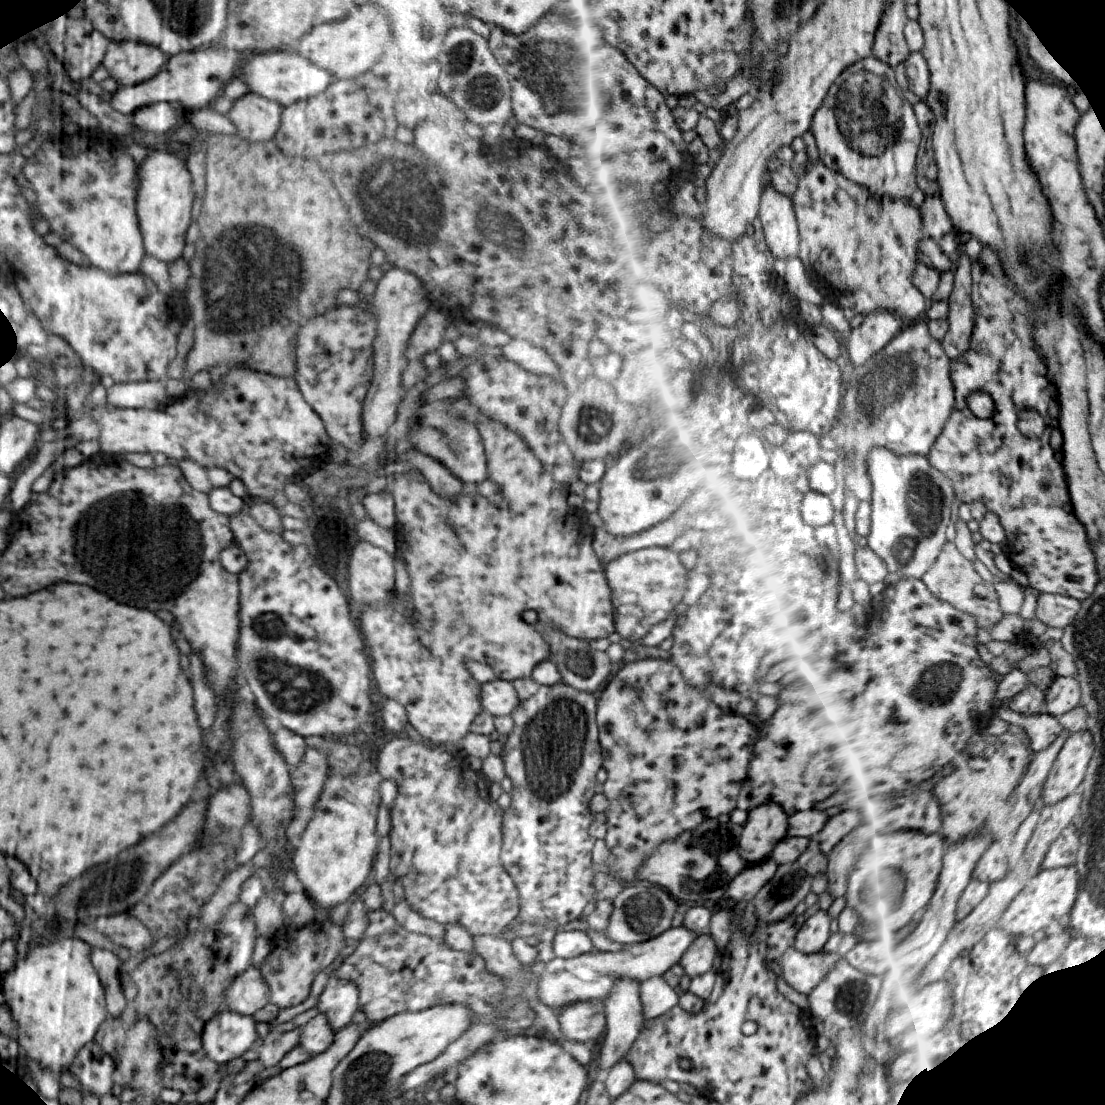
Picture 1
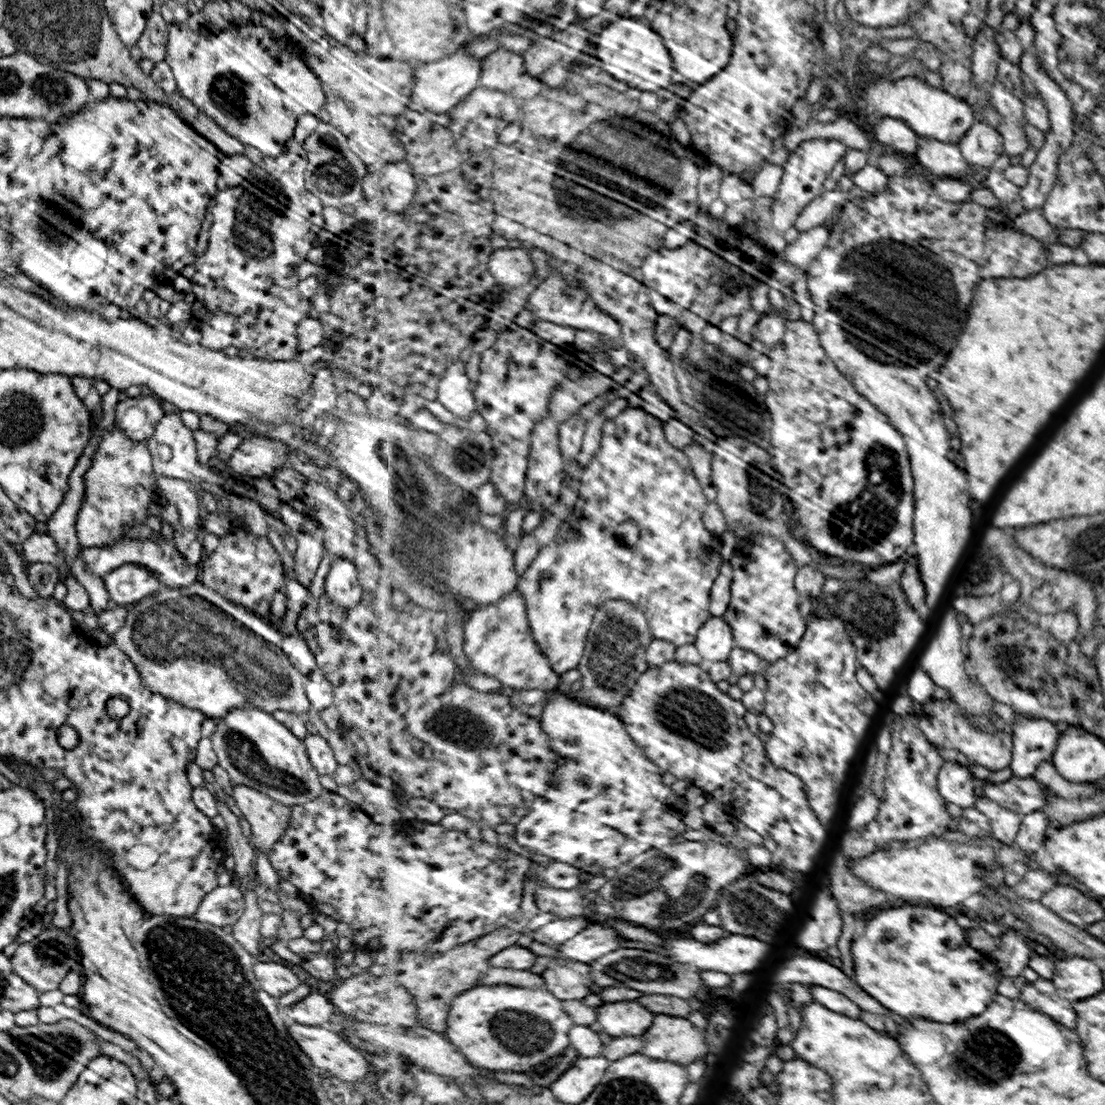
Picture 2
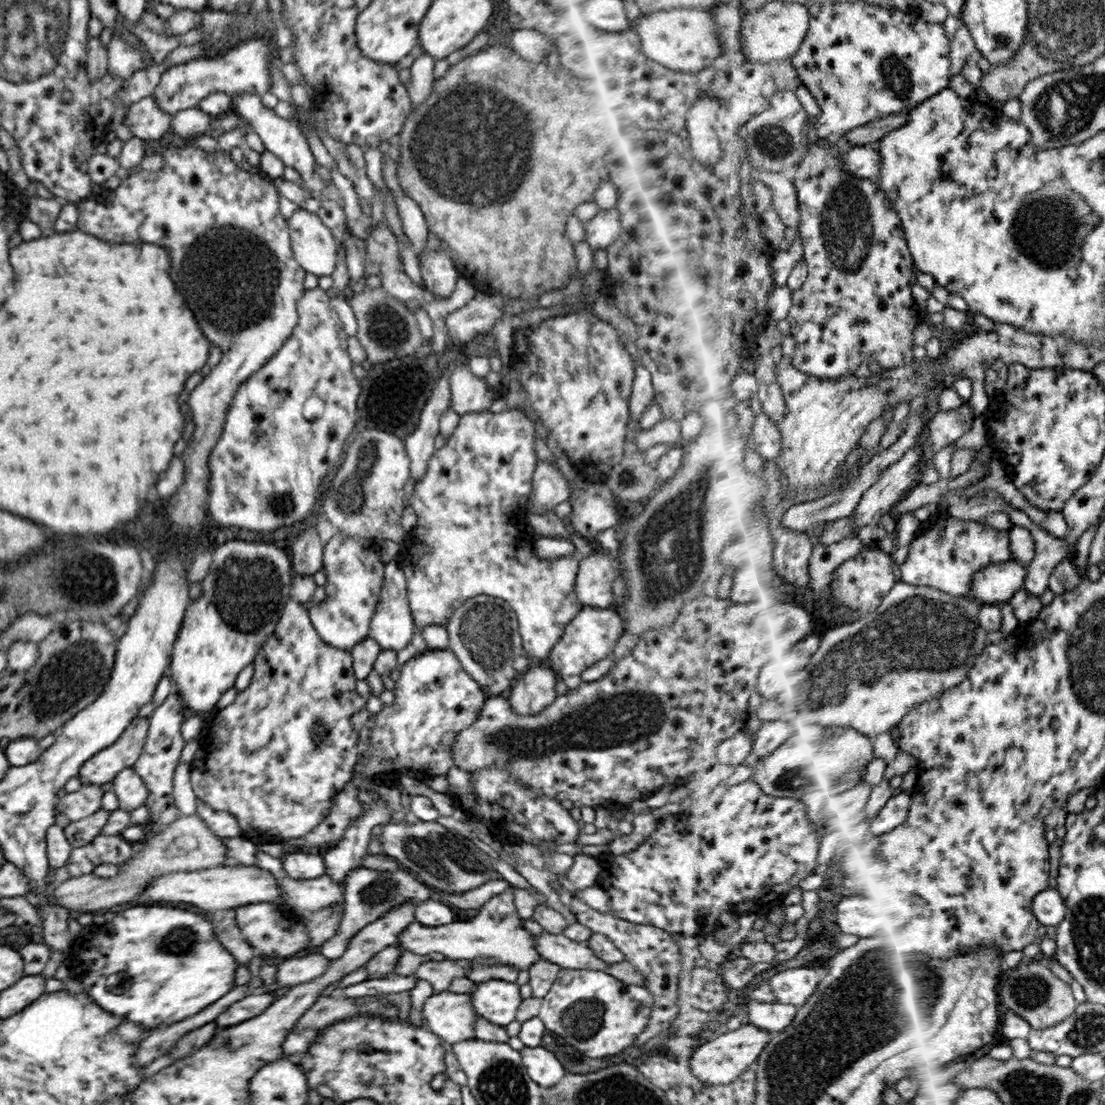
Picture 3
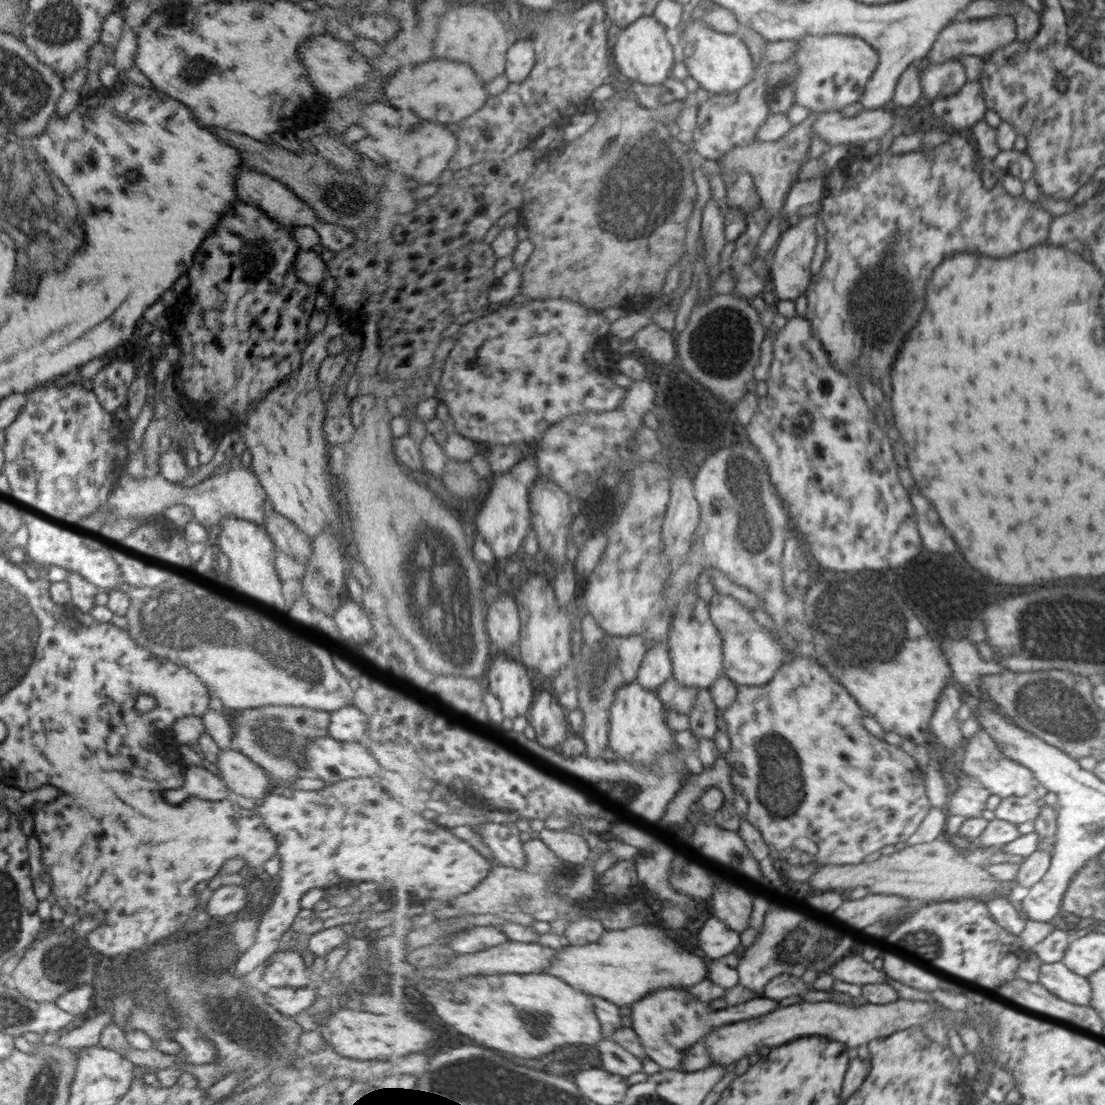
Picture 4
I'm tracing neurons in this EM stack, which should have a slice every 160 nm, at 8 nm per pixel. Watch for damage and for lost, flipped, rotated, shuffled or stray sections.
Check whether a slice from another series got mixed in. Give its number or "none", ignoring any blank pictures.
none

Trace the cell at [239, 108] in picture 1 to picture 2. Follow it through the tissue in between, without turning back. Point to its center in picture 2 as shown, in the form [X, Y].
[503, 70]

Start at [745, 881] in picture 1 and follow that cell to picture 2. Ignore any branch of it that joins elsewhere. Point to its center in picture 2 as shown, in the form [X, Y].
[596, 942]

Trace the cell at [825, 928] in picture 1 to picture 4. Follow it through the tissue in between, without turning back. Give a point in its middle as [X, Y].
[669, 1024]

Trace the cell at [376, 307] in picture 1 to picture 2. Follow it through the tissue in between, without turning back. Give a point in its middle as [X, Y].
[512, 266]

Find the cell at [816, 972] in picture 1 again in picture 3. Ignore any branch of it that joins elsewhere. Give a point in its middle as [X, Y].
[450, 1017]

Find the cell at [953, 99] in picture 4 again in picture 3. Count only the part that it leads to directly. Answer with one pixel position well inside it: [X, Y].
[144, 120]

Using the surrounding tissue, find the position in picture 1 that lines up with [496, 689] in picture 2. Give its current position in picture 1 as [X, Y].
[665, 611]

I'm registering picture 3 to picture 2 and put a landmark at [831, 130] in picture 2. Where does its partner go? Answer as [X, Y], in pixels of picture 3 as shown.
[271, 112]

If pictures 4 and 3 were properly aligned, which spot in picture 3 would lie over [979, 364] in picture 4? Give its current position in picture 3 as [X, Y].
[126, 321]

